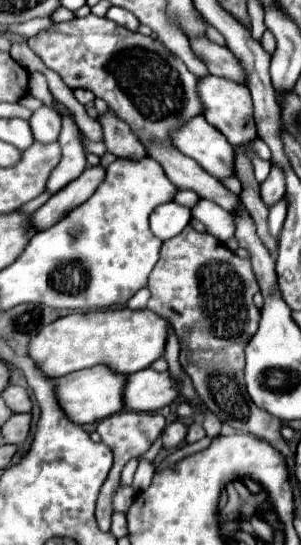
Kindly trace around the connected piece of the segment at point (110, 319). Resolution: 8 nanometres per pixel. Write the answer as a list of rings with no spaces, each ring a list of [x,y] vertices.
[[[105,309],[89,313],[69,313],[47,325],[29,343],[29,355],[47,377],[63,377],[71,371],[93,365],[107,365],[117,373],[135,373],[147,369],[165,351],[171,323],[149,309]]]

